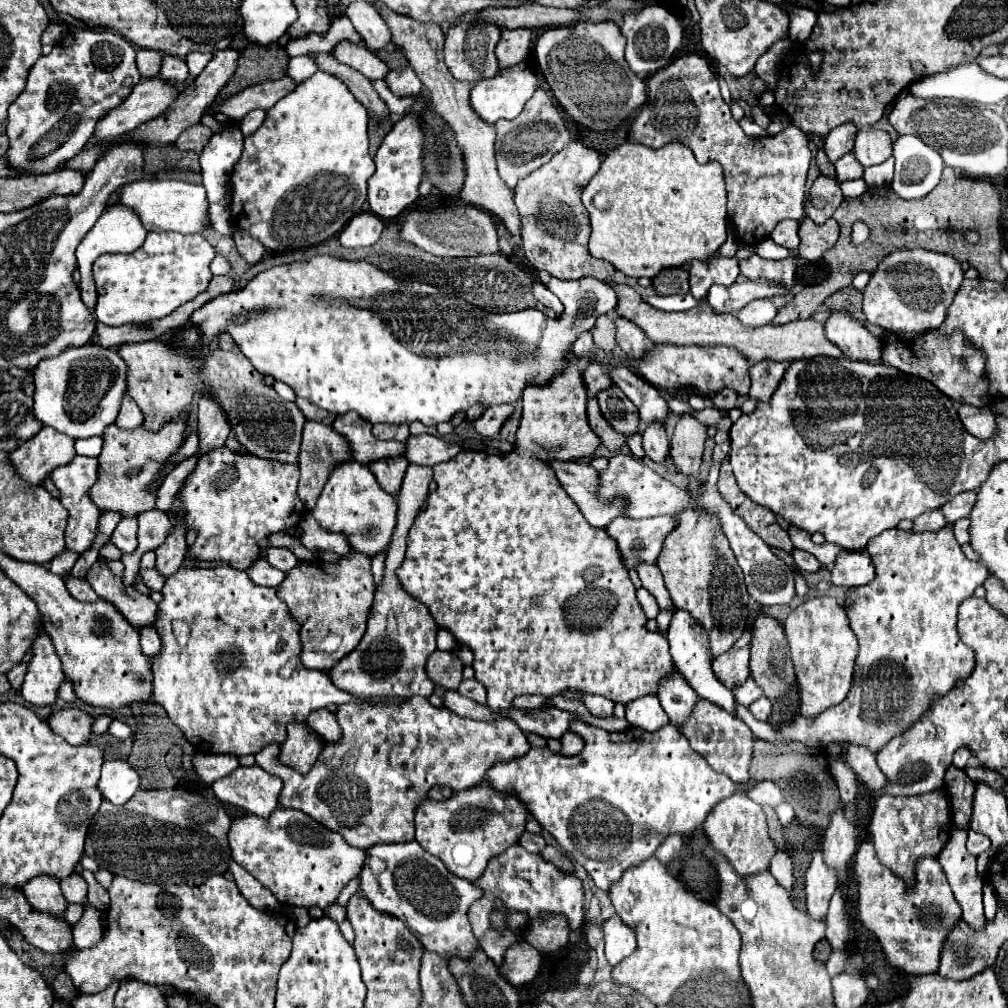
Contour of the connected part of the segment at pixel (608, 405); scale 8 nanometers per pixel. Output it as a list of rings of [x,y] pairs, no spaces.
[[[612,386],[600,392],[598,402],[604,418],[616,432],[624,436],[632,436],[640,430],[640,418],[638,418],[636,406],[624,396],[624,392],[620,392],[620,388]]]

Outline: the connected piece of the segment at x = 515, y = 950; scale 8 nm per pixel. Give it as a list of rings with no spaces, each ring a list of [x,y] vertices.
[[[514,942],[506,952],[500,964],[500,976],[504,976],[510,984],[520,986],[534,980],[540,970],[540,952],[532,948],[528,942]]]

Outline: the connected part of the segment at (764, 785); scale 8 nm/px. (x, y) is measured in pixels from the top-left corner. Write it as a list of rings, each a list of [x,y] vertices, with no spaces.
[[[764,780],[764,782],[758,782],[750,792],[748,792],[748,798],[752,798],[754,802],[762,804],[762,806],[780,806],[784,802],[784,794],[782,790],[770,782],[770,780]]]

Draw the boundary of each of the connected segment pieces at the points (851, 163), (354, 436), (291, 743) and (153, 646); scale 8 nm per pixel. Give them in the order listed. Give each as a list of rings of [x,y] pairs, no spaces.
[[[844,154],[838,162],[836,162],[836,178],[838,180],[854,180],[854,178],[862,178],[864,168],[860,168],[860,164],[856,164],[856,158],[852,154]]]
[[[356,412],[338,416],[334,420],[332,428],[336,428],[336,432],[340,432],[342,436],[348,436],[348,440],[352,440],[352,450],[356,452],[356,462],[360,462],[364,466],[368,466],[376,460],[396,458],[396,456],[406,454],[406,442],[376,440],[370,432],[372,424],[368,424],[366,420],[360,420],[360,416],[356,416]]]
[[[304,720],[304,722],[290,722],[286,742],[280,746],[278,760],[284,766],[300,774],[308,774],[314,762],[318,760],[324,748],[324,738]]]
[[[140,628],[140,644],[146,656],[158,658],[162,652],[162,638],[154,628]]]

